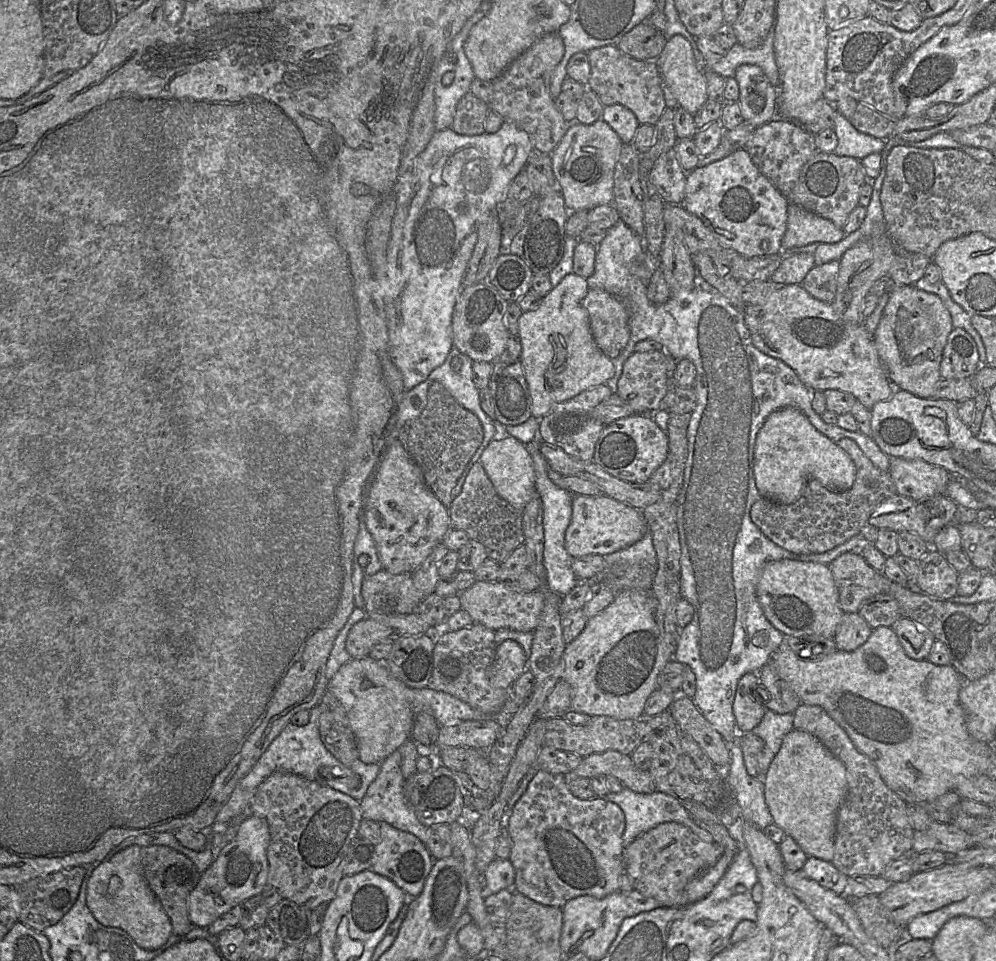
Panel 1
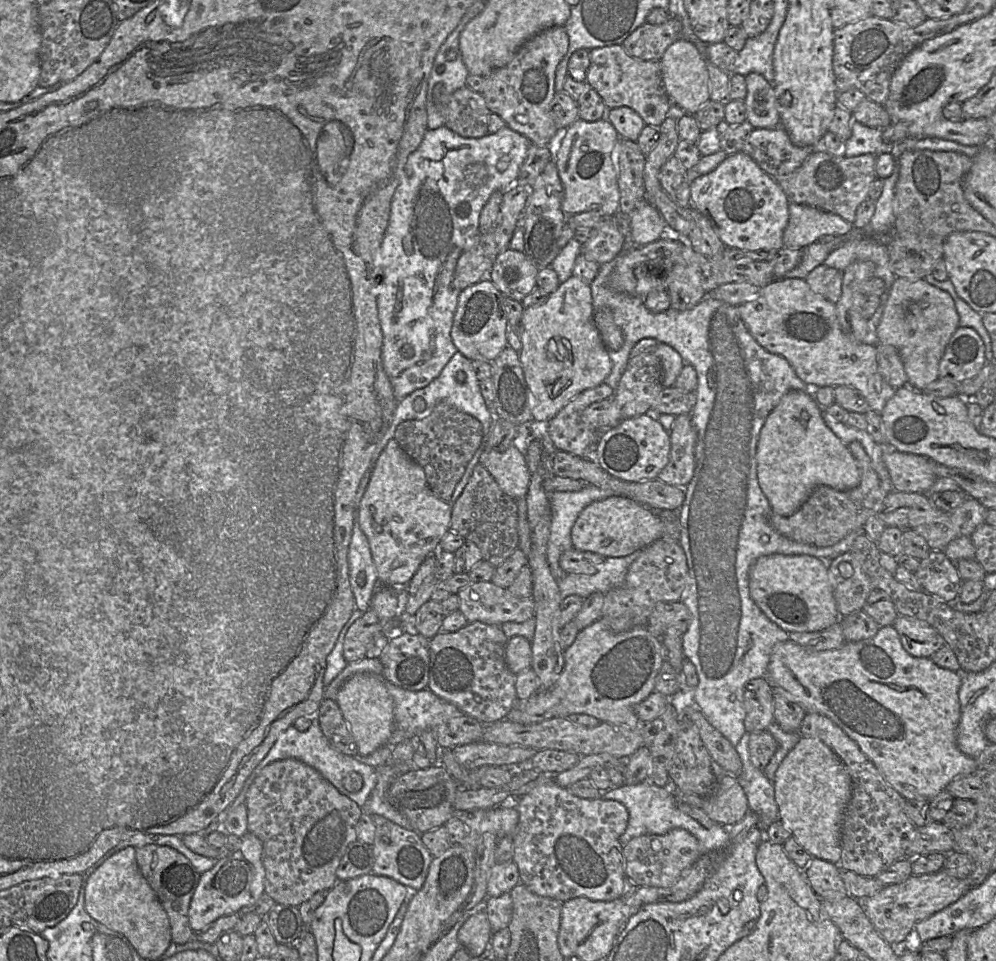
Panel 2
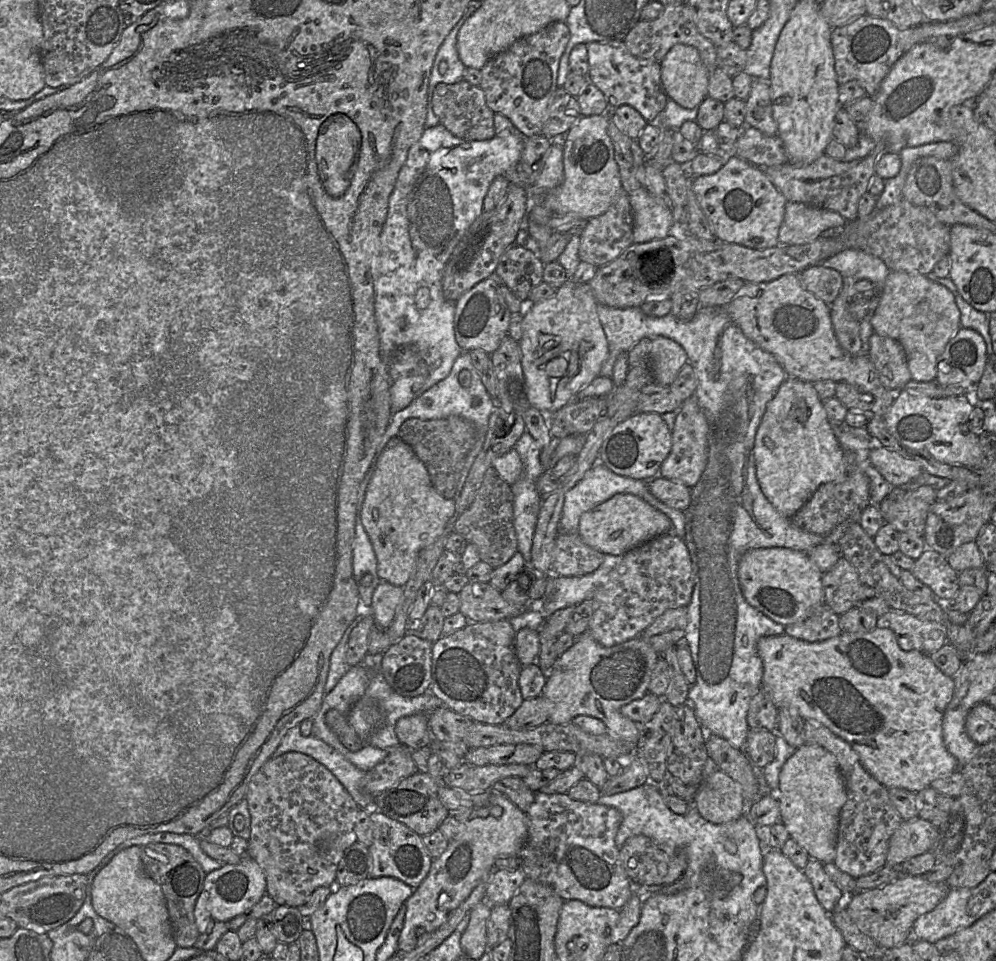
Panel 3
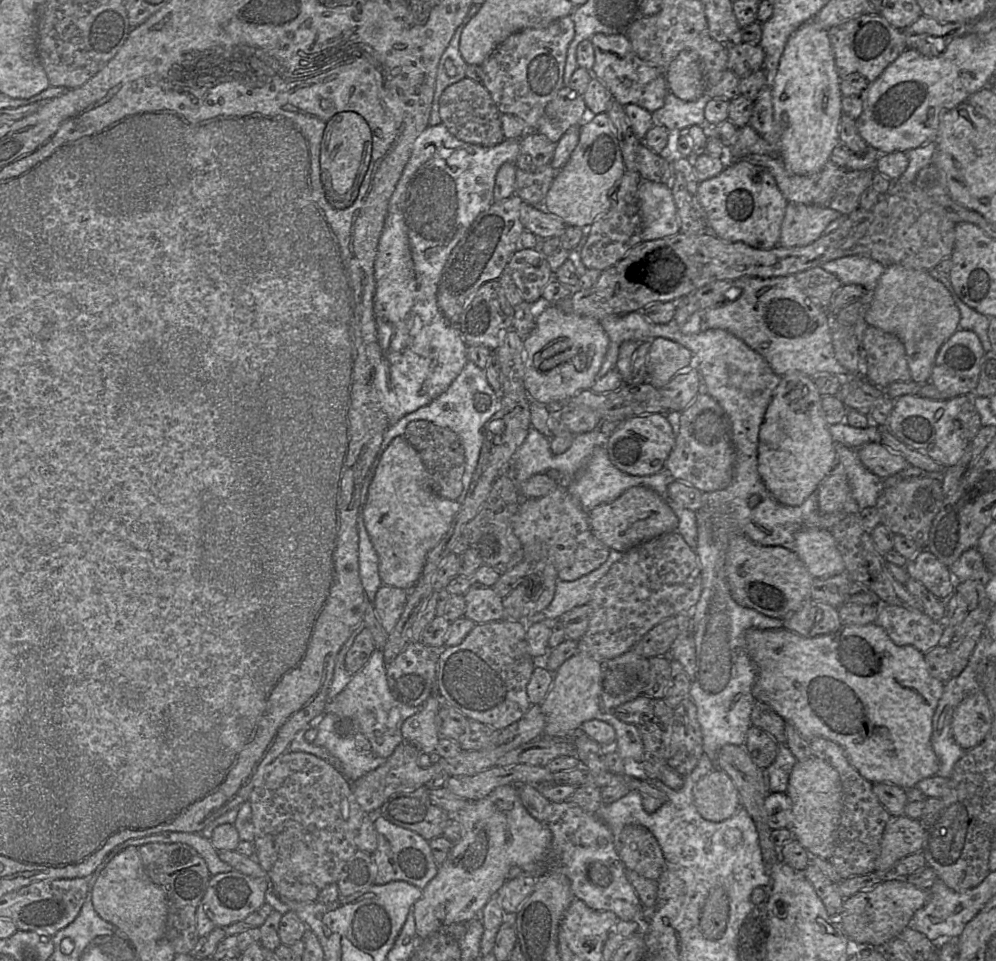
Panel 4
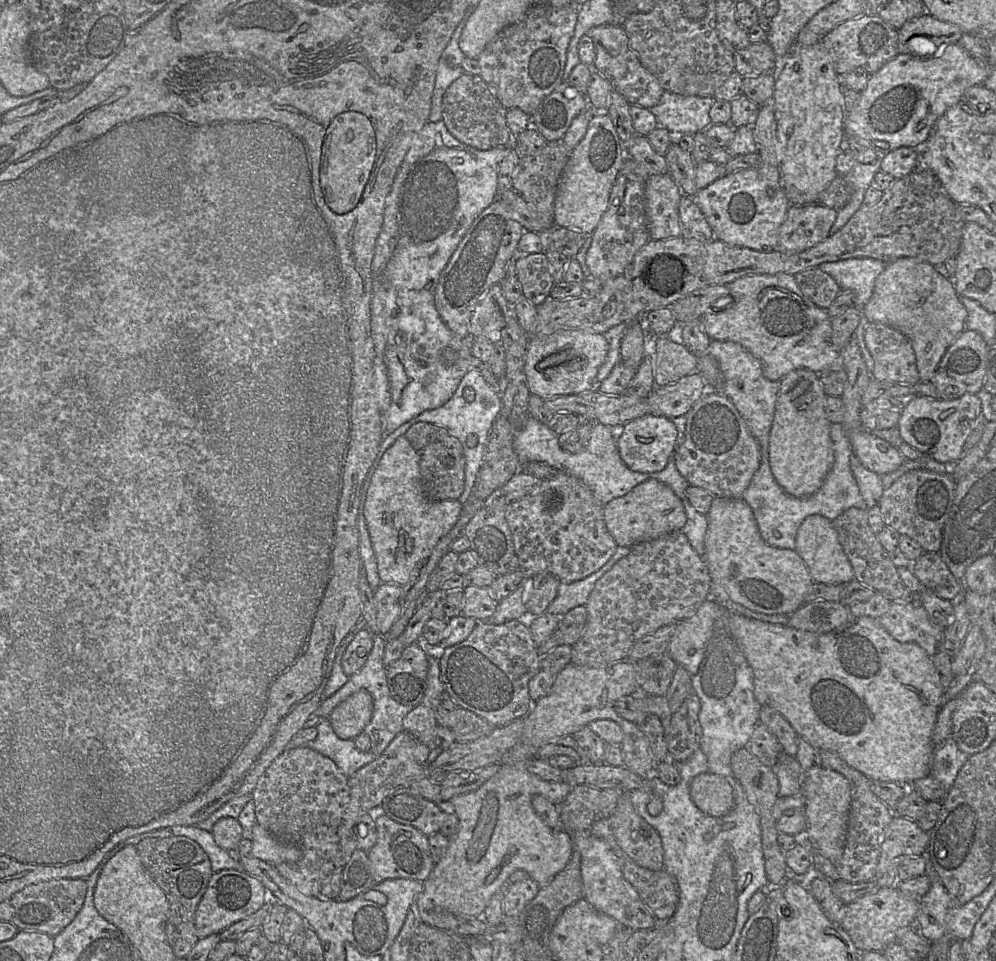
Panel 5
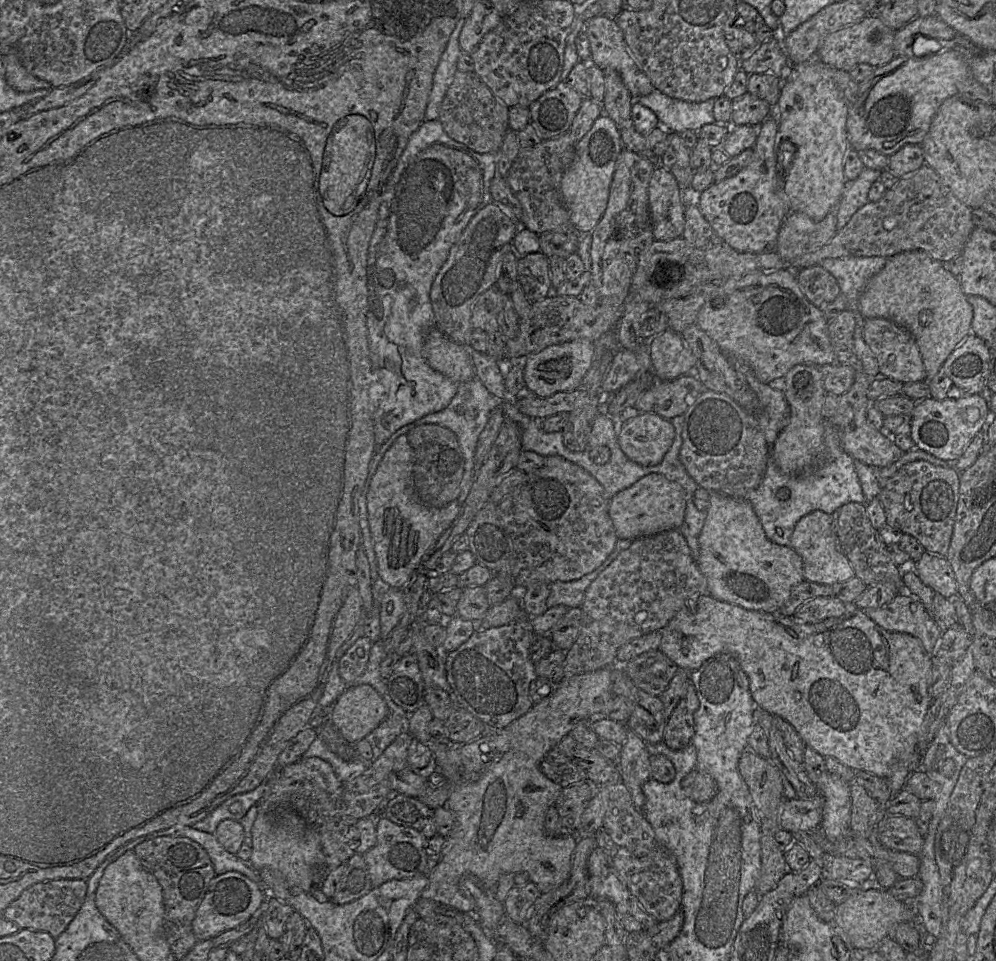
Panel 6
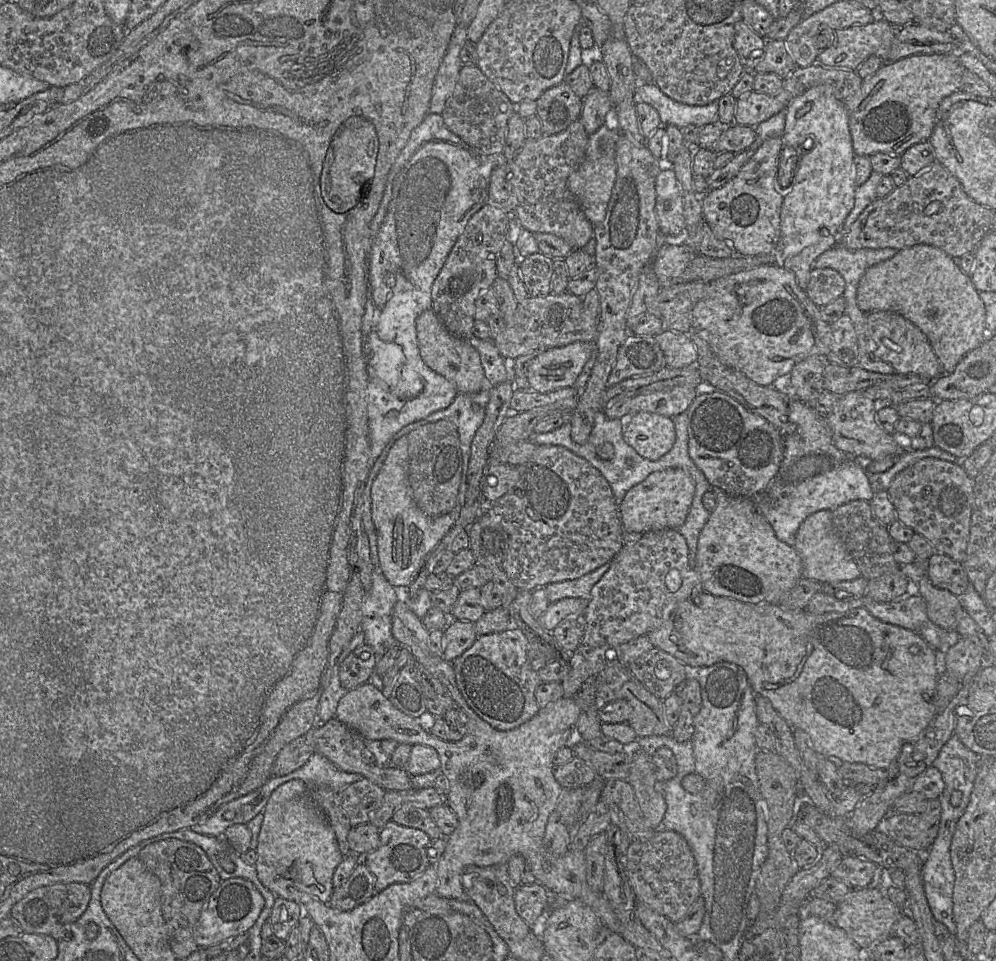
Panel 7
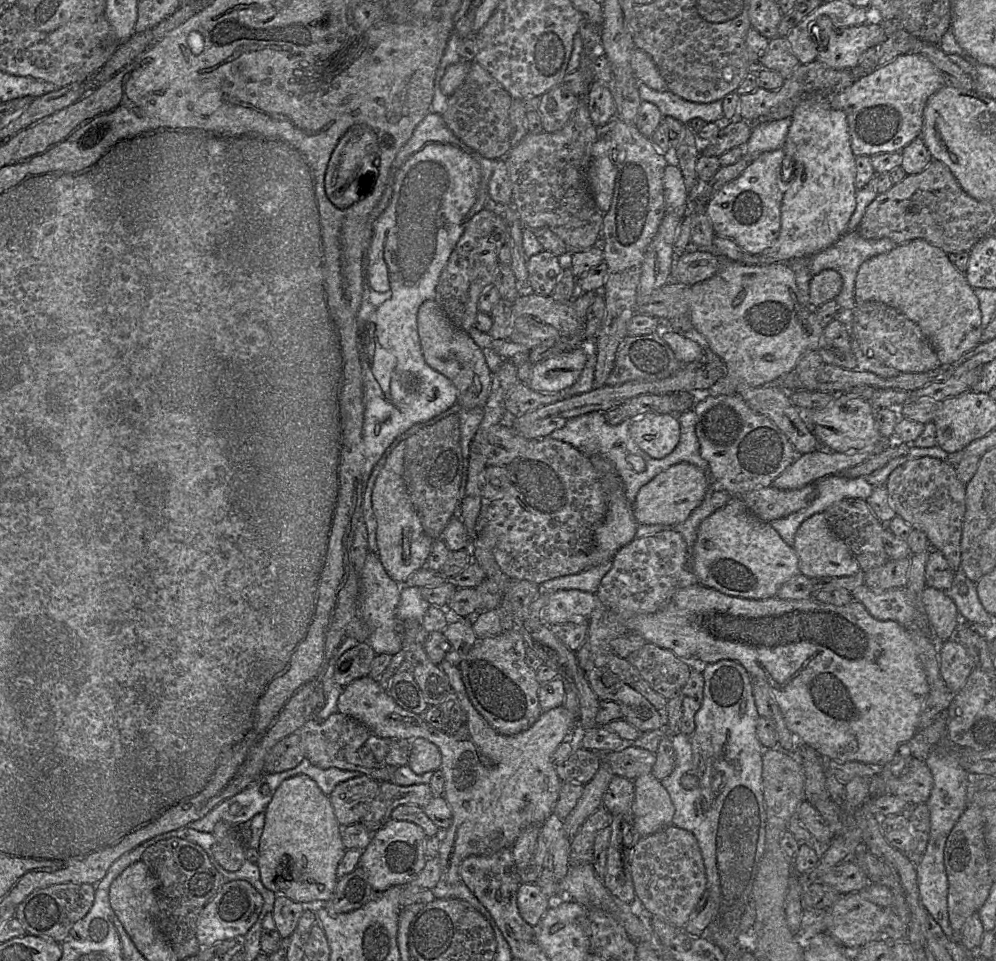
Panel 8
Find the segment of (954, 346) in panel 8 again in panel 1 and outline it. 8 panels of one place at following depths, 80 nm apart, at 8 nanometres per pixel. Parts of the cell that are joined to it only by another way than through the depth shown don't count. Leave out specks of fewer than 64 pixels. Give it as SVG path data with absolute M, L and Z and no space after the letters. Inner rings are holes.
M897 285L892 289L874 341L896 389L906 390L920 398L935 399L936 385L941 379L943 351L953 328L951 314L936 294L914 285Z

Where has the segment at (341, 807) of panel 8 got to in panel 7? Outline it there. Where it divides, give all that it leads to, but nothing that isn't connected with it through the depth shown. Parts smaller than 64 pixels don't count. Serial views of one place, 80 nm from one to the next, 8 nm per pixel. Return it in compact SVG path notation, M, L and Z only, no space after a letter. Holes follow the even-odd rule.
M367 778L351 783L338 792L341 807L347 814L352 827L368 823L371 814L380 806L386 790Z

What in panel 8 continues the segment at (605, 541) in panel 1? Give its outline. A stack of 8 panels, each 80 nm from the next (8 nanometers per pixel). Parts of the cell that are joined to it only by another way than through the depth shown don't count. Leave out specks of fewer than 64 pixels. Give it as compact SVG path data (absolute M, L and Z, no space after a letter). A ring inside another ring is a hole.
M682 462L656 475L641 487L632 504L639 525L676 526L683 523L701 505L710 486L710 478L693 464Z

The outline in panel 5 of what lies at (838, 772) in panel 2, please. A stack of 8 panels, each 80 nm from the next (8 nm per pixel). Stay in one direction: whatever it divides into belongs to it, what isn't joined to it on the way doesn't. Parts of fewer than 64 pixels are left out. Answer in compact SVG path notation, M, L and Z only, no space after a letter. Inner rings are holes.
M823 765L804 771L800 794L805 801L806 828L804 838L810 846L831 861L839 859L844 851L851 803L850 785L837 771Z

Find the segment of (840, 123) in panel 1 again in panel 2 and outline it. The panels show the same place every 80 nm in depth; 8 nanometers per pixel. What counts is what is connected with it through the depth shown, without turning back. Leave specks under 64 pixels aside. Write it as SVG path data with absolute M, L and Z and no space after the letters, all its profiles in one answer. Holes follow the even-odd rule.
M852 121L851 132L851 137L844 142L844 157L864 154L878 156L892 150L892 143L886 143L882 139L882 129L867 127Z

